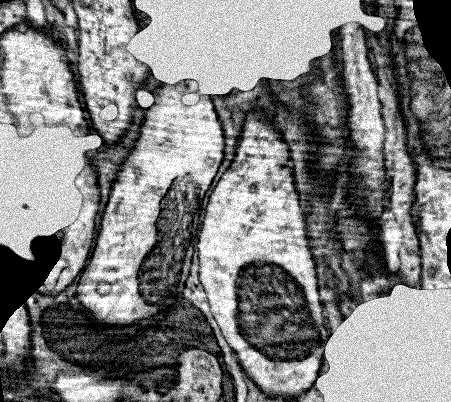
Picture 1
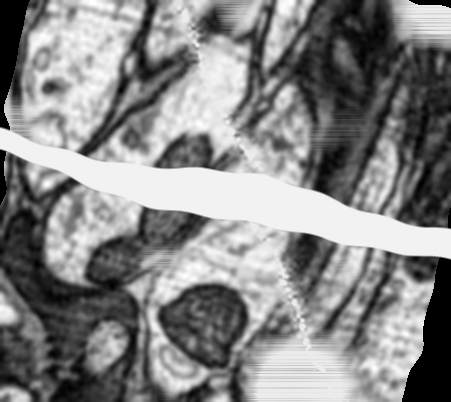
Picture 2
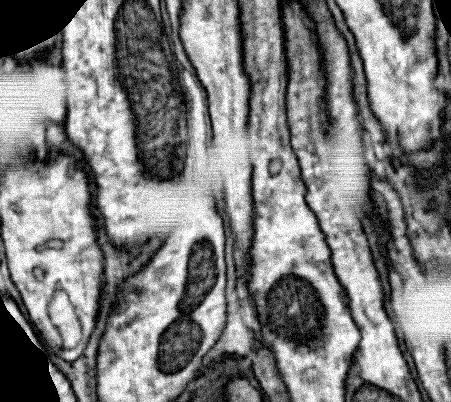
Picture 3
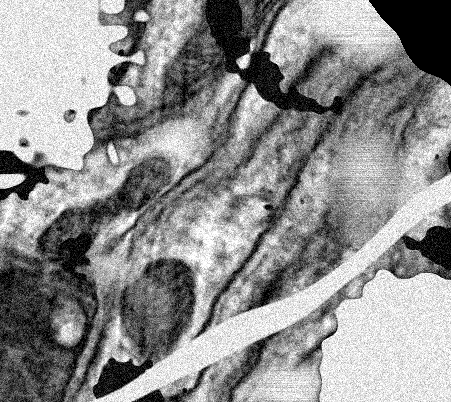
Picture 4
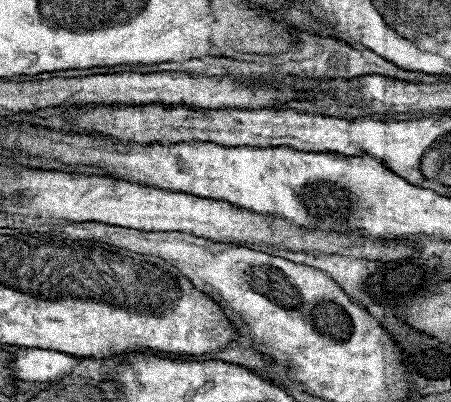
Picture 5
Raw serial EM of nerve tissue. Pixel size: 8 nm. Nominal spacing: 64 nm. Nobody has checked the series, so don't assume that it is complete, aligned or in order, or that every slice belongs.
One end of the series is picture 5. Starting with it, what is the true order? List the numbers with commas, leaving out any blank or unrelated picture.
5, 3, 4, 2, 1

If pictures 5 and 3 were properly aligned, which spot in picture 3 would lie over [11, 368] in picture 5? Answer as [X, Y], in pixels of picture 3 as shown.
[41, 68]

